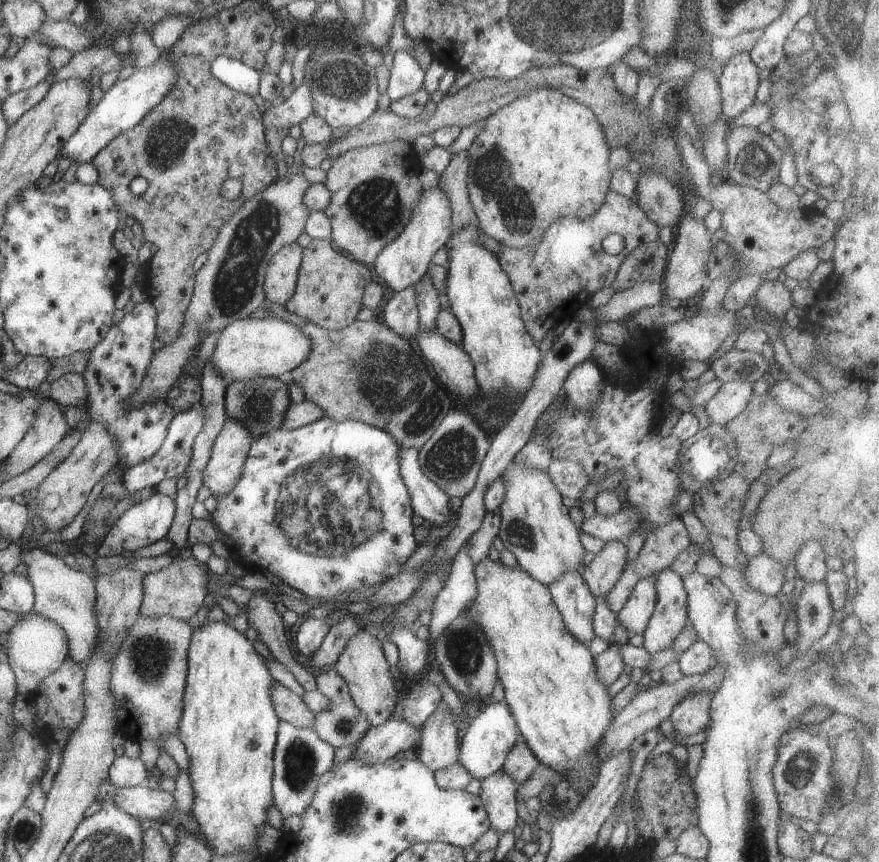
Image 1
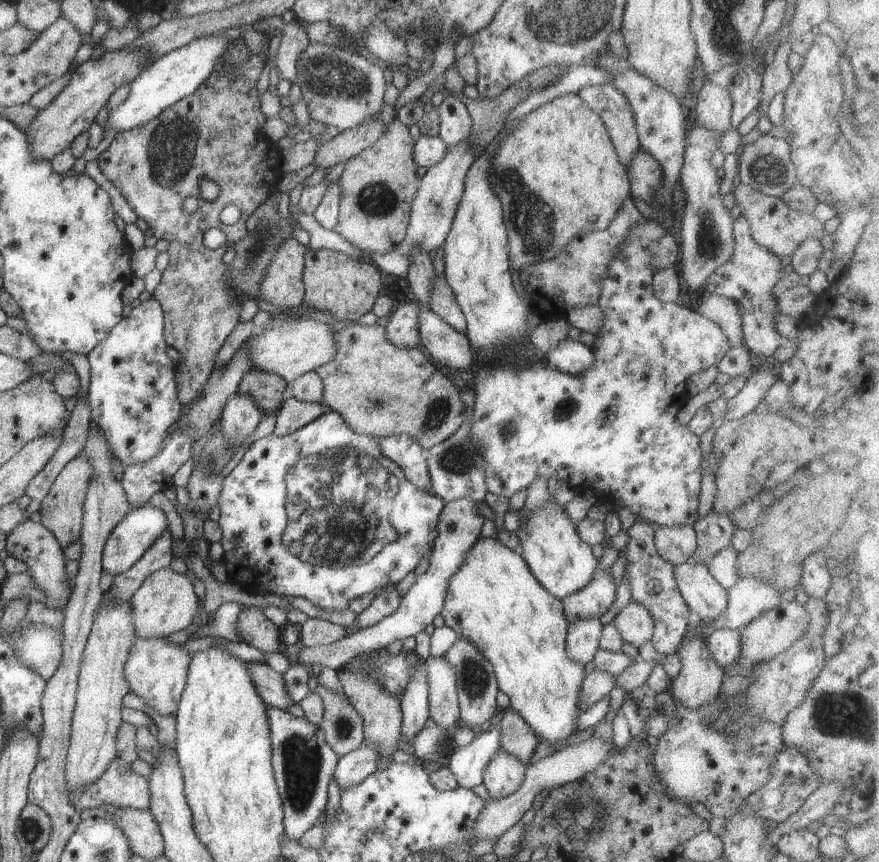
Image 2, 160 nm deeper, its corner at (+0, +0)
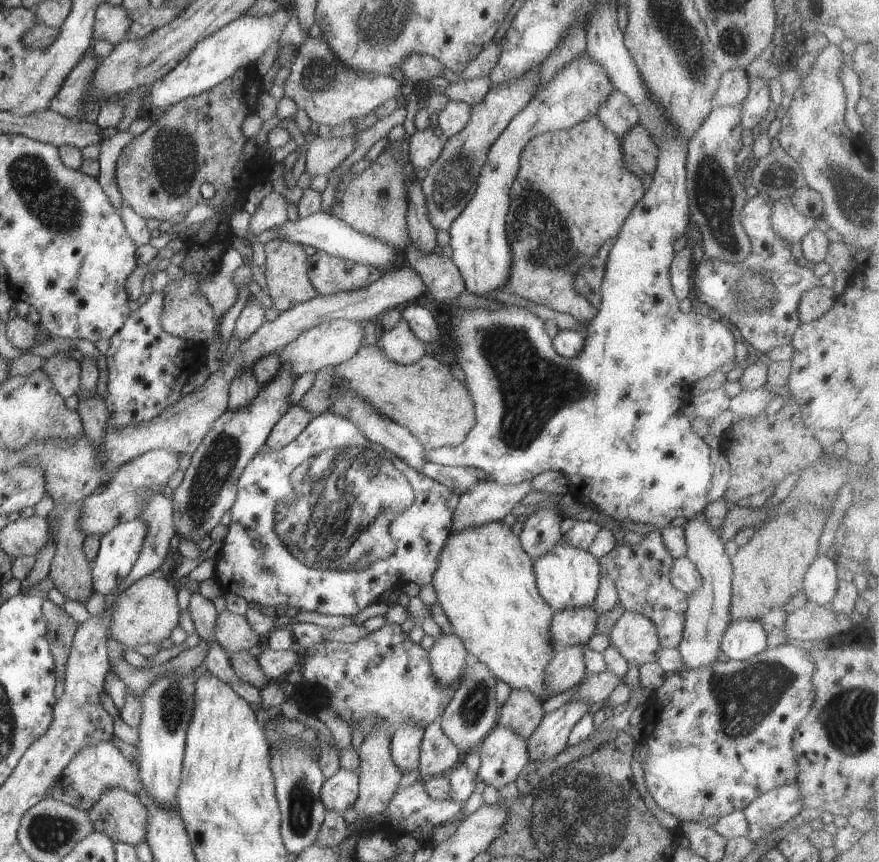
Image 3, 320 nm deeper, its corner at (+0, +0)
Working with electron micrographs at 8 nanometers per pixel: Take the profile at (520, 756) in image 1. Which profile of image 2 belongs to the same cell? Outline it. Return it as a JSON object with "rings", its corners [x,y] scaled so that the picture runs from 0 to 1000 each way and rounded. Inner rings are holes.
{"rings":[[[578,821],[573,833],[569,835],[569,847],[571,847],[571,856],[569,856],[571,870],[585,875],[596,886],[603,886],[613,858],[608,847],[598,840],[598,835]]]}

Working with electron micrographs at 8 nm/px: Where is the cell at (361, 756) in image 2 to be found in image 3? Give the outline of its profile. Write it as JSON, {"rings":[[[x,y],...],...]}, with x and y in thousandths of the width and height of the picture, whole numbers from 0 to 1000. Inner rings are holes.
{"rings":[[[388,891],[365,912],[364,928],[371,940],[380,940],[390,948],[408,922],[408,900],[405,894]]]}

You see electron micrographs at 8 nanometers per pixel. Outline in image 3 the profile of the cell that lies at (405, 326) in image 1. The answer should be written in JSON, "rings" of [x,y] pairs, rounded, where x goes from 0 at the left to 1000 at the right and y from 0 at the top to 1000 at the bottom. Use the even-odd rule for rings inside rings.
{"rings":[[[455,371],[445,383],[438,384],[437,387],[432,390],[432,393],[429,394],[429,400],[446,420],[451,419],[454,423],[460,425],[470,423],[476,416],[479,416],[482,412],[487,411],[482,398],[473,392],[473,389],[460,371]]]}

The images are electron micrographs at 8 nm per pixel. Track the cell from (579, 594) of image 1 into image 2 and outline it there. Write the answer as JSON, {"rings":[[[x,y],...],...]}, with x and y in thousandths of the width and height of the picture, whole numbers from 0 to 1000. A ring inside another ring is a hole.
{"rings":[[[646,717],[644,756],[648,766],[667,771],[681,754],[685,724],[680,717]]]}

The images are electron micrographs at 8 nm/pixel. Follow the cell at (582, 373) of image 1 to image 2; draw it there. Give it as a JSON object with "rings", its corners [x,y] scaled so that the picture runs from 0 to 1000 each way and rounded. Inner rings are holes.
{"rings":[[[639,394],[621,411],[623,422],[644,434],[660,436],[676,422],[675,407],[659,394]]]}

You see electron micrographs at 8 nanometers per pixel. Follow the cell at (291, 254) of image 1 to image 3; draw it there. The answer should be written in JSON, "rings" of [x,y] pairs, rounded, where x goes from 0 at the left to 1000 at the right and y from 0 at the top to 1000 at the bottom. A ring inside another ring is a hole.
{"rings":[[[311,277],[300,284],[303,294],[301,319],[311,356],[319,362],[327,361],[337,354],[356,347],[362,342],[349,317],[349,299],[346,287],[325,277]]]}

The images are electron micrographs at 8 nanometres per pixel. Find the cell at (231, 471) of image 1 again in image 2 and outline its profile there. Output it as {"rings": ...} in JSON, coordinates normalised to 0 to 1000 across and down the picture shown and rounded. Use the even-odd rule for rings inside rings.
{"rings":[[[267,456],[257,464],[253,473],[250,493],[253,503],[266,517],[266,524],[281,513],[299,483],[291,464],[287,464],[283,457],[275,459]]]}

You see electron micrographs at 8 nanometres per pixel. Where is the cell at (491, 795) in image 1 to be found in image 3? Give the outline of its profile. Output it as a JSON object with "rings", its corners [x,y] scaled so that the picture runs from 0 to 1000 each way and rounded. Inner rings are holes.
{"rings":[[[569,841],[549,856],[542,872],[547,879],[543,900],[565,916],[585,907],[603,884],[597,856]]]}

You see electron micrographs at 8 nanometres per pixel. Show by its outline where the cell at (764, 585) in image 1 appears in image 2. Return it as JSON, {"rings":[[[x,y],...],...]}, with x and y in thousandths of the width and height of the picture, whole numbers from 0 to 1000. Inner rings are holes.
{"rings":[[[849,669],[827,683],[825,709],[812,724],[818,730],[843,730],[866,712],[882,706],[890,697],[883,682],[870,675]]]}

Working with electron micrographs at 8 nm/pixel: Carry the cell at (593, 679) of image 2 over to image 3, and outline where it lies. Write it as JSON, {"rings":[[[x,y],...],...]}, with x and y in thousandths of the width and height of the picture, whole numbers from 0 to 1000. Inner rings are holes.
{"rings":[[[651,813],[618,831],[610,847],[597,858],[602,882],[610,885],[631,879],[646,864],[646,853],[653,841],[669,825],[670,816]]]}

